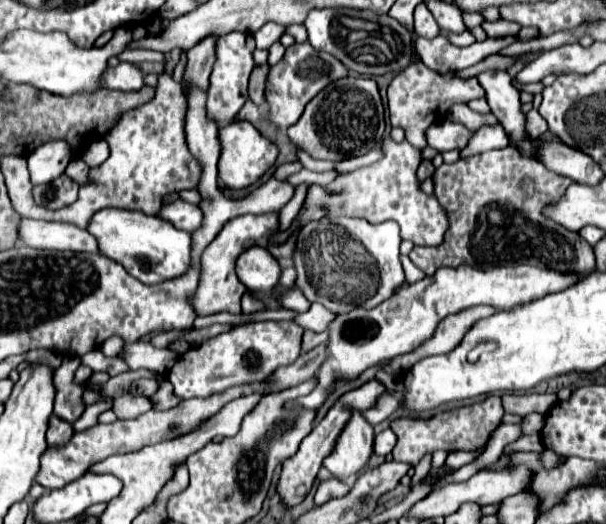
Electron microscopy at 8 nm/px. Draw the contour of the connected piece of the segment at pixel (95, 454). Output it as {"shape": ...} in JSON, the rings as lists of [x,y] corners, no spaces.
{"shape":[[[257,384],[253,386],[235,386],[233,390],[227,390],[225,394],[213,394],[213,398],[193,398],[193,400],[185,400],[179,406],[159,412],[159,410],[149,410],[133,420],[117,420],[113,424],[97,424],[89,430],[83,432],[75,432],[73,438],[67,442],[67,446],[61,446],[61,450],[45,450],[41,456],[41,470],[35,478],[37,484],[53,490],[53,488],[61,488],[77,478],[81,478],[89,466],[93,462],[101,462],[107,456],[113,454],[125,454],[125,452],[133,452],[133,450],[141,450],[145,446],[169,440],[169,438],[177,438],[187,434],[189,430],[197,428],[199,422],[203,422],[205,418],[213,416],[217,410],[221,410],[221,406],[225,406],[227,402],[231,402],[233,398],[239,398],[241,394],[247,394],[249,390],[257,390]]]}

